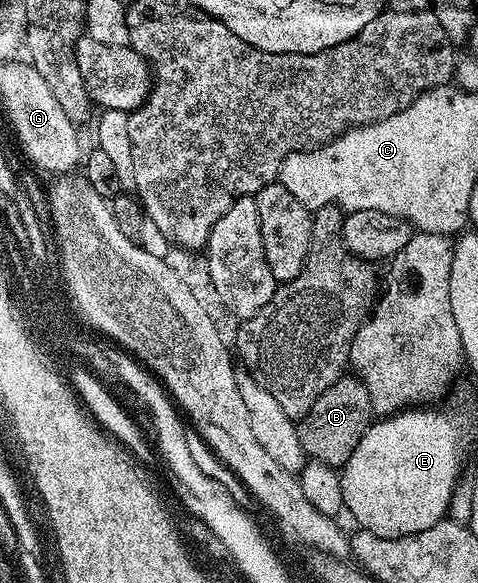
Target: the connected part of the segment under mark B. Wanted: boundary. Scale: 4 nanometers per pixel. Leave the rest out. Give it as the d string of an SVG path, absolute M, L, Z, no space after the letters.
M346 373L335 381L335 385L322 393L319 401L315 401L315 405L311 405L311 409L301 416L297 423L299 445L303 445L310 460L340 469L345 466L351 453L355 453L355 445L359 445L363 433L374 419L367 389L356 374Z

